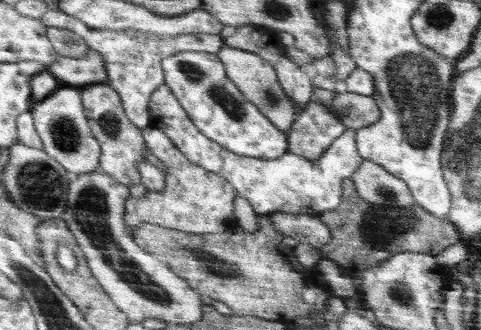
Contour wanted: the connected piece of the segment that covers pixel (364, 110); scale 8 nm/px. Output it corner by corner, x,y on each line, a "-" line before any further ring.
341,87
332,101
322,103
335,112
346,128
352,126
357,130
358,126
369,125
380,118
381,112
374,97
350,93

